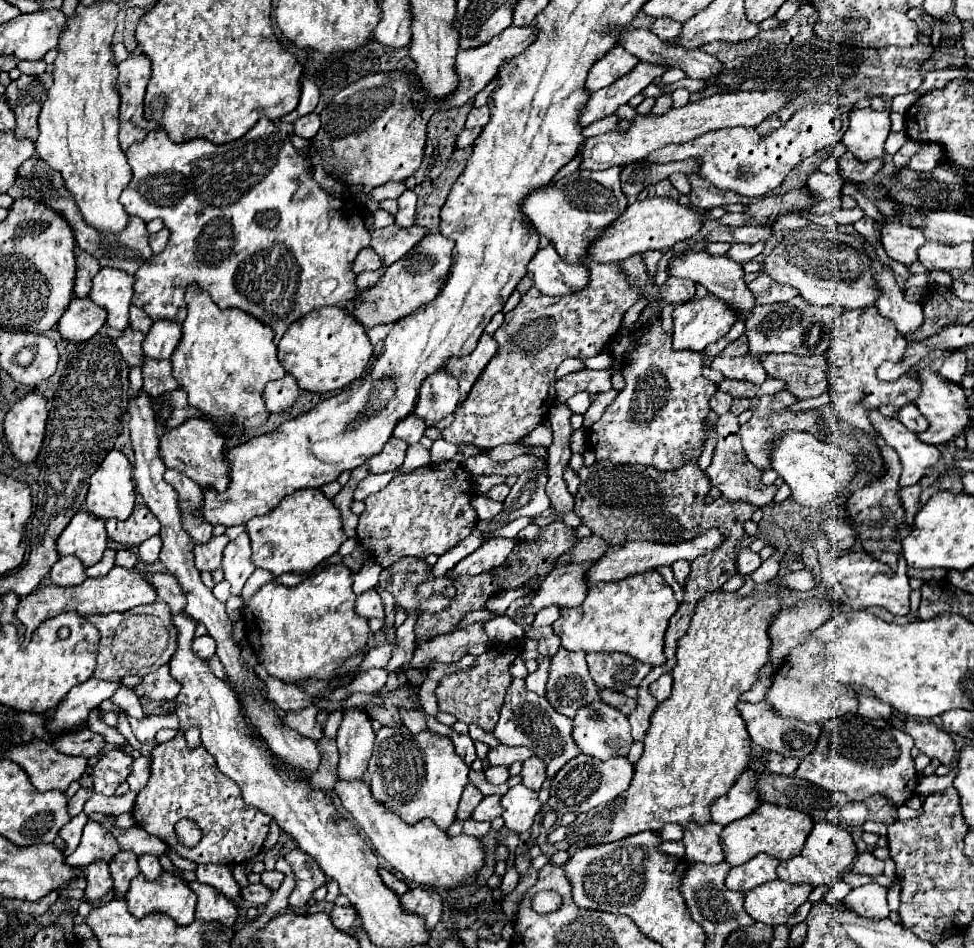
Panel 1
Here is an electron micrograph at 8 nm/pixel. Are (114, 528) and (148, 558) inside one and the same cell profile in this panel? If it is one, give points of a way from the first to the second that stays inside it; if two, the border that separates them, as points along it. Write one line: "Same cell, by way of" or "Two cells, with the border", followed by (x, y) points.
Two cells, with the border (136, 550), (144, 541), (146, 541), (146, 539), (149, 539), (154, 535), (158, 535)

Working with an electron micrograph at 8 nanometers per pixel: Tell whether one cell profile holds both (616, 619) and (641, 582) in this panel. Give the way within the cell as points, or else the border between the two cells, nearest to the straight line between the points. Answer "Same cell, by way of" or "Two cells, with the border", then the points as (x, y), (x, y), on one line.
Same cell, by way of (620, 618)

